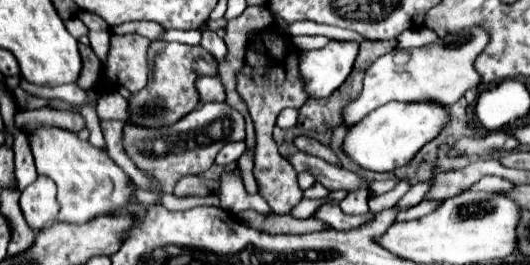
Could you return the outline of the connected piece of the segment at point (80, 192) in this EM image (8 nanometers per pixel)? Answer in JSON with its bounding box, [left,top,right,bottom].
[27,127,133,223]

